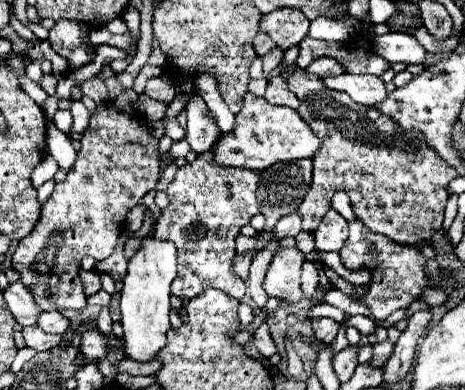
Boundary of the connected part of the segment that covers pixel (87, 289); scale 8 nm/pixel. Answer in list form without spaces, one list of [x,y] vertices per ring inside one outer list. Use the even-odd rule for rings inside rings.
[[[80,271],[80,279],[82,279],[82,285],[84,285],[84,293],[86,295],[92,295],[96,291],[100,291],[100,277],[96,271]]]

